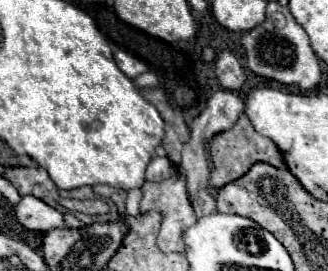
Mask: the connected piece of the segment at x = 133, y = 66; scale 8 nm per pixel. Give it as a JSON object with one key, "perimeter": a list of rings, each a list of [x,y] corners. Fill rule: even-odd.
{"perimeter":[[[115,51],[115,63],[129,79],[135,79],[137,75],[147,71],[147,65],[143,61],[139,61],[137,57],[133,57],[133,55],[125,53],[125,51]]]}

